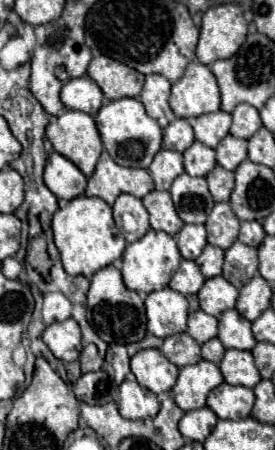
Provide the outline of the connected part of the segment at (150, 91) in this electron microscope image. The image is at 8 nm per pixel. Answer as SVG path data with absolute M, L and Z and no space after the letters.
M146 75L144 89L140 93L140 101L146 107L146 113L156 119L162 127L172 123L176 115L172 113L168 105L168 95L170 95L170 81L162 75Z

